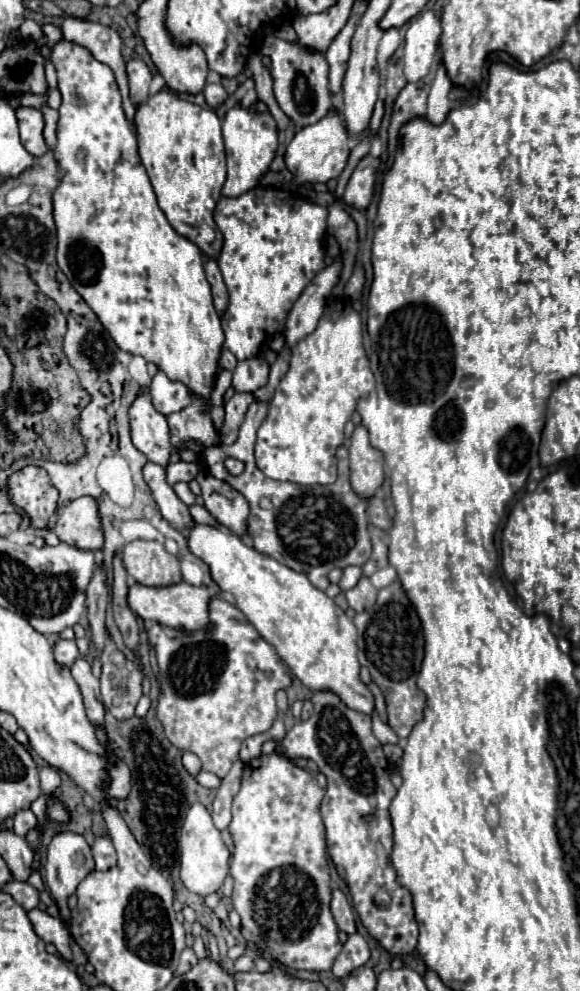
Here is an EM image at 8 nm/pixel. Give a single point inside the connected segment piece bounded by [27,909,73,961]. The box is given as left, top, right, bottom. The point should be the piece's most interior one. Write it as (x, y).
(48, 928)

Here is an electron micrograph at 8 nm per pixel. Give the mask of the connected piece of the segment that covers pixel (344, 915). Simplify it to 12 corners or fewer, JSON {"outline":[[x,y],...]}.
{"outline":[[333,889],[331,911],[347,935],[355,933],[355,915],[343,891]]}

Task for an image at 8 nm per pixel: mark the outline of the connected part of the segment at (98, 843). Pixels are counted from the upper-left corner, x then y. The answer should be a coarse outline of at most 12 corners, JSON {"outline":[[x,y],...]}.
{"outline":[[97,837],[91,849],[95,869],[105,871],[117,863],[113,843]]}

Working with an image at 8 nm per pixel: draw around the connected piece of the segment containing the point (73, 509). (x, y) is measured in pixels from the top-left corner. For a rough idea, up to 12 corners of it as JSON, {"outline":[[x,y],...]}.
{"outline":[[93,497],[69,501],[55,533],[79,549],[99,549],[103,533]]}

